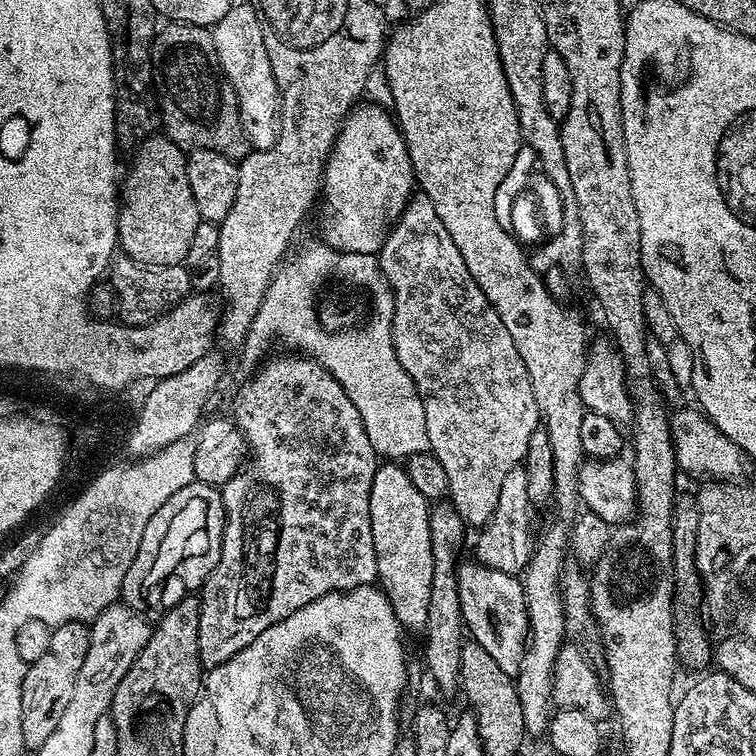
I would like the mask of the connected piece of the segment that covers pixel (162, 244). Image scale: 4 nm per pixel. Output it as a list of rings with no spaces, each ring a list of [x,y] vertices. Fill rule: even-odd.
[[[153,134],[147,136],[145,140],[135,149],[136,157],[132,160],[132,165],[128,168],[128,173],[122,176],[122,191],[118,196],[120,205],[120,217],[118,218],[118,248],[123,255],[130,257],[134,262],[146,264],[149,268],[161,268],[162,266],[174,266],[175,264],[184,264],[188,260],[188,251],[190,250],[190,241],[194,238],[194,230],[198,230],[201,218],[198,214],[198,202],[194,202],[194,193],[190,190],[190,178],[186,178],[186,162],[188,157],[185,149],[180,148],[173,140],[169,140],[167,135]]]

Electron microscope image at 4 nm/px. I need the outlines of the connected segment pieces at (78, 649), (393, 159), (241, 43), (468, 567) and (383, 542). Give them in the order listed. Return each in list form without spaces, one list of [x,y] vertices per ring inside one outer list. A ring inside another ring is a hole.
[[[66,622],[55,625],[48,633],[46,654],[42,658],[31,661],[23,669],[22,678],[22,738],[24,747],[34,750],[50,738],[54,726],[58,726],[58,718],[62,718],[66,710],[66,702],[74,690],[74,678],[78,678],[78,670],[82,670],[82,662],[86,659],[86,650],[90,650],[89,625],[82,622]]]
[[[360,102],[356,107],[344,117],[344,123],[340,125],[340,133],[336,135],[336,144],[332,147],[332,153],[328,156],[328,161],[324,167],[324,182],[322,185],[322,199],[318,204],[318,212],[320,208],[320,228],[323,239],[327,241],[332,248],[342,252],[357,252],[362,255],[370,255],[379,253],[380,248],[386,242],[389,232],[398,222],[400,215],[404,212],[408,200],[414,195],[414,189],[417,187],[416,175],[412,173],[412,163],[410,162],[410,154],[408,147],[404,141],[404,136],[400,132],[400,126],[396,123],[393,113],[387,107],[381,106],[375,102]]]
[[[233,3],[232,8],[222,14],[211,33],[223,79],[228,80],[230,86],[234,86],[234,94],[238,98],[240,125],[249,145],[258,152],[270,150],[274,146],[278,131],[280,91],[266,50],[264,25],[259,11],[253,5],[251,8],[248,4]]]
[[[471,562],[461,563],[456,569],[458,578],[458,590],[460,591],[460,605],[462,606],[462,618],[467,635],[478,646],[494,658],[506,674],[515,677],[520,670],[520,663],[524,657],[524,646],[528,643],[528,611],[526,610],[526,594],[524,593],[524,581],[519,575],[511,576],[502,570],[488,568],[485,564]]]
[[[384,462],[377,467],[374,482],[370,486],[370,530],[374,534],[374,554],[378,558],[376,578],[394,610],[401,629],[408,631],[409,628],[416,634],[423,633],[426,626],[426,614],[430,610],[430,590],[434,578],[429,511],[430,501],[414,487],[414,482],[410,482],[407,467],[396,462]]]

